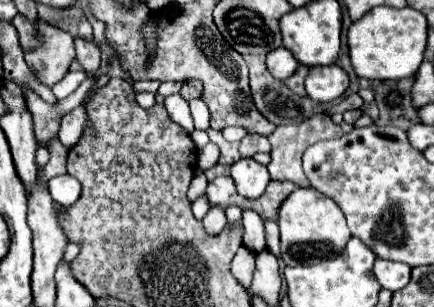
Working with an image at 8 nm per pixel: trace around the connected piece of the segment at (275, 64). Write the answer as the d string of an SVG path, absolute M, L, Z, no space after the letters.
M280 46L280 48L276 48L276 50L272 50L268 54L266 66L268 66L268 72L272 76L276 76L278 80L284 80L284 78L288 78L288 76L294 74L294 70L298 68L298 62L294 60L292 52L288 52L286 48Z

